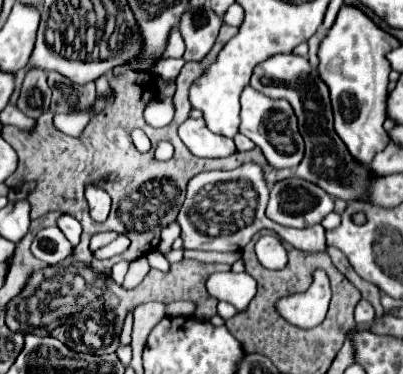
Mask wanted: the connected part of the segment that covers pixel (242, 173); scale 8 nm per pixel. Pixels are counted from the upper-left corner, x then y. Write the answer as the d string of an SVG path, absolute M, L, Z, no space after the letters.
M245 163L233 171L205 171L195 175L187 185L185 203L177 215L177 223L181 227L181 239L185 249L201 249L201 251L241 251L255 233L261 229L273 229L283 241L291 247L297 247L305 253L317 253L327 249L325 229L321 225L291 229L273 223L265 217L265 207L269 201L269 187L263 179L263 171L255 163Z

